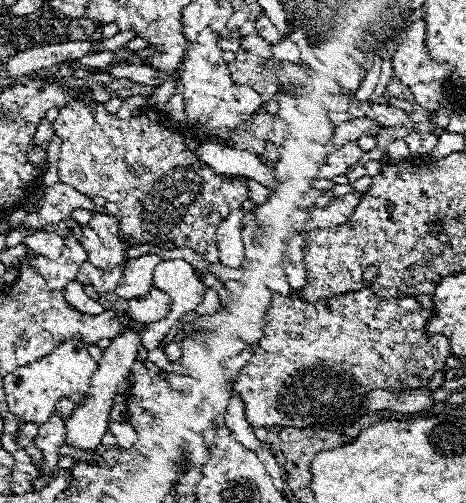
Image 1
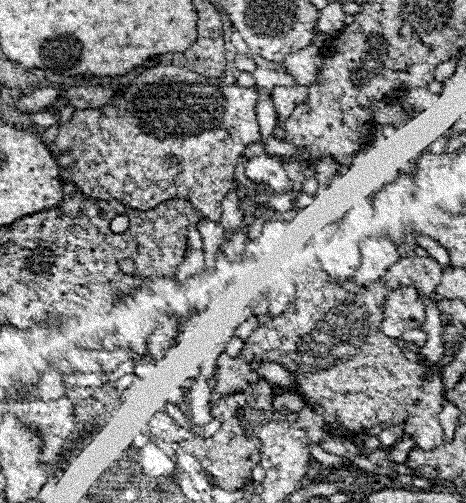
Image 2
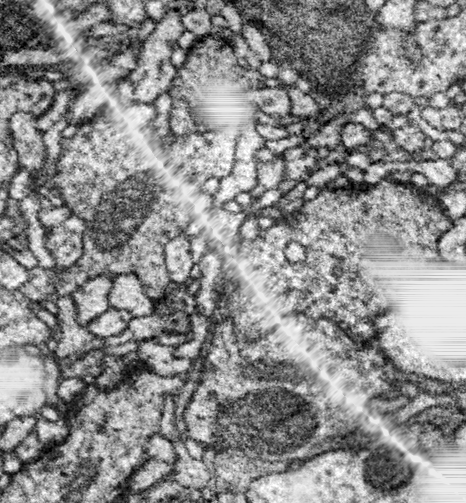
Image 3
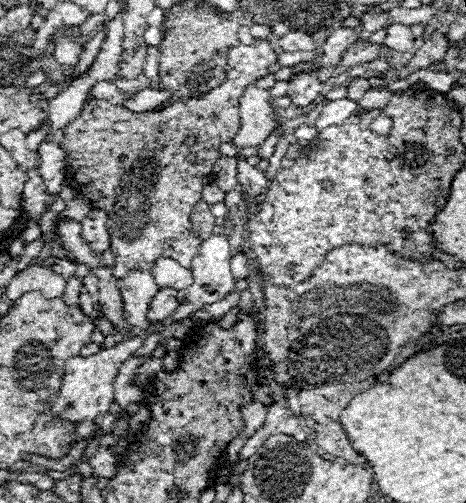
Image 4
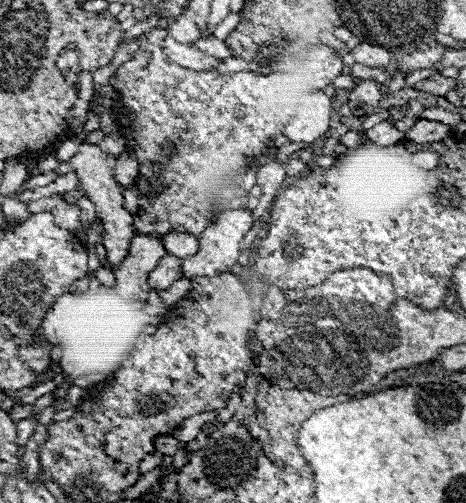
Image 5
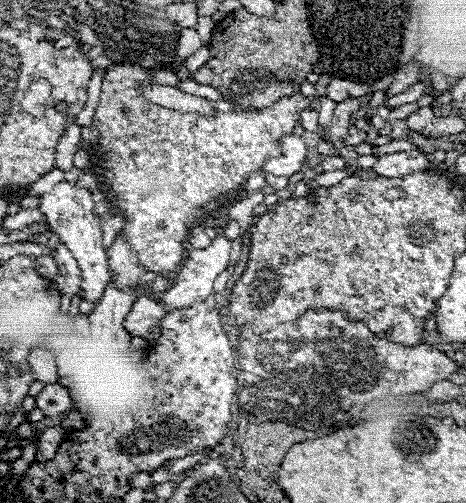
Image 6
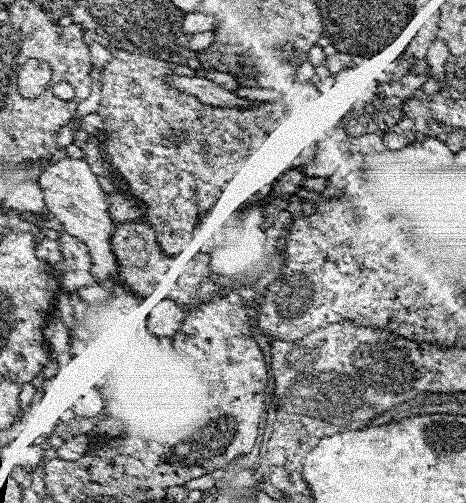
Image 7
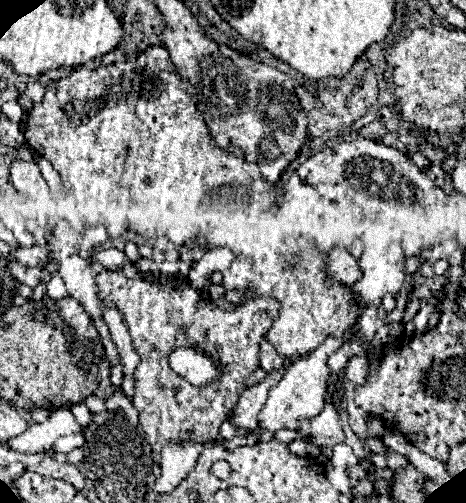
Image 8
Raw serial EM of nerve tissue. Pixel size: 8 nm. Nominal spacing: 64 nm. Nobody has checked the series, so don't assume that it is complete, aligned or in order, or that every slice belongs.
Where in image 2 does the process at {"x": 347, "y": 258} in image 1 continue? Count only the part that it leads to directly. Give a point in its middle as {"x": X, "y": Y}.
{"x": 56, "y": 265}

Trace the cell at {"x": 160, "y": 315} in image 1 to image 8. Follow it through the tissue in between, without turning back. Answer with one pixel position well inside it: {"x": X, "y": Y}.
{"x": 346, "y": 267}

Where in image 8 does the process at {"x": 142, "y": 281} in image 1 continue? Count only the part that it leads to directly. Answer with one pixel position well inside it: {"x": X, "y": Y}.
{"x": 382, "y": 261}

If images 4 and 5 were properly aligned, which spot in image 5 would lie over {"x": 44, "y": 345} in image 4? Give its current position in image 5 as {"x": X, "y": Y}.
{"x": 39, "y": 271}

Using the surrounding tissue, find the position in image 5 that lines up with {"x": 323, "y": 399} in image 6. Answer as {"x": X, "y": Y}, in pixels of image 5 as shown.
{"x": 346, "y": 365}

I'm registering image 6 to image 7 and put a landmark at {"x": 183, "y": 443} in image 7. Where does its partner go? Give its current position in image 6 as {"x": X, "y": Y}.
{"x": 143, "y": 433}

